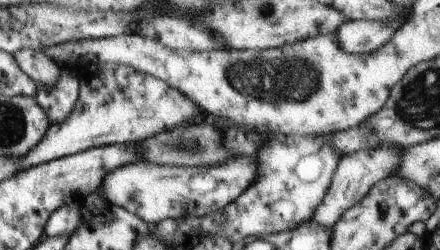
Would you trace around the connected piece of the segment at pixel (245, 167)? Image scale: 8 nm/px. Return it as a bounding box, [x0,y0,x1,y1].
[99,156,256,227]

